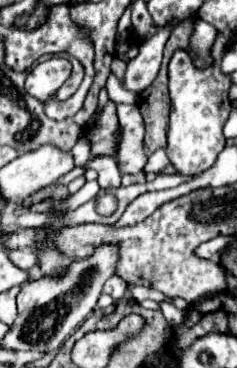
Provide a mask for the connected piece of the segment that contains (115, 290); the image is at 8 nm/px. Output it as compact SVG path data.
M112 275L108 281L106 281L106 285L104 285L104 293L108 293L108 295L112 295L116 301L118 299L122 299L122 297L126 297L128 295L128 283L124 281L124 279L120 279L118 275Z

